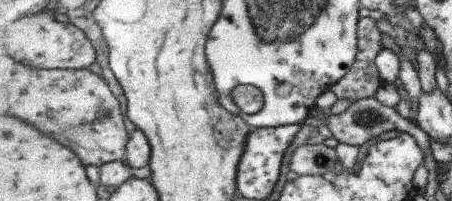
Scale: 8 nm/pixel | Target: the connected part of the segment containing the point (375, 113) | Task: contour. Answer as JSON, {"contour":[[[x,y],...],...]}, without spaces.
{"contour":[[[375,97],[362,98],[361,100],[354,101],[350,107],[339,115],[332,115],[327,113],[320,113],[319,108],[315,105],[312,108],[311,115],[308,116],[309,120],[312,118],[324,118],[326,126],[330,129],[333,137],[339,142],[344,144],[351,144],[351,146],[363,146],[369,142],[371,138],[378,137],[384,132],[395,130],[399,132],[411,133],[411,136],[417,140],[417,144],[421,146],[423,154],[431,154],[431,142],[429,142],[429,133],[423,131],[419,125],[413,125],[410,119],[405,118],[399,113],[397,107],[385,106],[381,104]]]}

